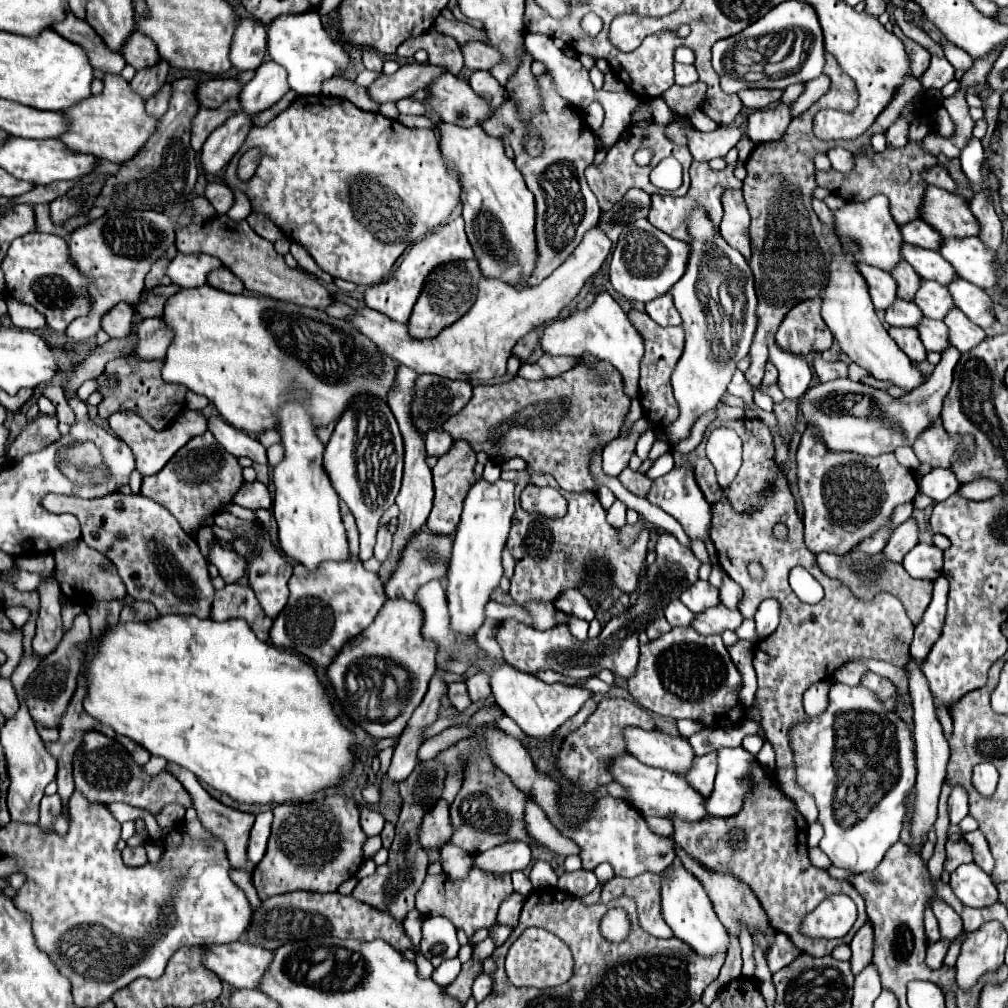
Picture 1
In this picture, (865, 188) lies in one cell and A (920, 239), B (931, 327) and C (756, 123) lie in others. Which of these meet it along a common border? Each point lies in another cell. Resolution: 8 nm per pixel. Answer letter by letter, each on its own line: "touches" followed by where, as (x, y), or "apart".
A: touches (910, 221)
B: apart
C: apart

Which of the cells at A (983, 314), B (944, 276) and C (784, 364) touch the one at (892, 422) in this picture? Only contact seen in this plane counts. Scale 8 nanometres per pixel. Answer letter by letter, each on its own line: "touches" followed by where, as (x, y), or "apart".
A: apart
B: apart
C: touches (806, 390)

